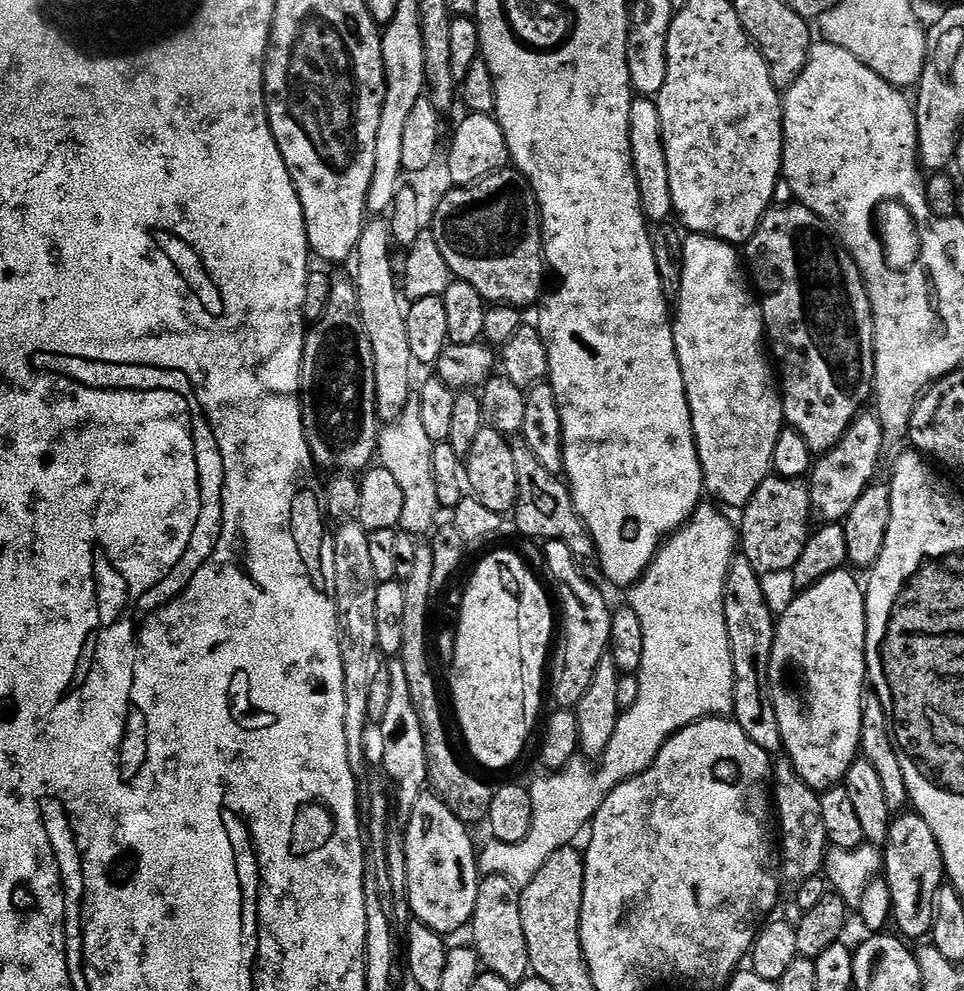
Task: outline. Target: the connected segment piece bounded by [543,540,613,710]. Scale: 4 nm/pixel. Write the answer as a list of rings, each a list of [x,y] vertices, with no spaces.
[[[549,540],[543,548],[548,568],[560,591],[560,604],[564,607],[564,629],[561,632],[559,629],[558,643],[550,660],[550,696],[560,703],[557,705],[561,709],[572,710],[580,703],[586,690],[590,690],[590,682],[596,677],[598,666],[606,659],[612,643],[613,609],[608,608],[601,589],[591,584],[580,571],[570,546]]]

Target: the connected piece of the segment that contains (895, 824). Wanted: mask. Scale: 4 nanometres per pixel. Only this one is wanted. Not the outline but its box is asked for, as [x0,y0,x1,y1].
[882,810,946,941]

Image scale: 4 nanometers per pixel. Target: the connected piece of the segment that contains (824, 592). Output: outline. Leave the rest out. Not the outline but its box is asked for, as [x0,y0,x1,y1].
[768,570,868,790]

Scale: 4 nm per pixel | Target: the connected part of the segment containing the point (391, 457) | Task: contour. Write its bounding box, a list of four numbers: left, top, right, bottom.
[379,410,442,538]

